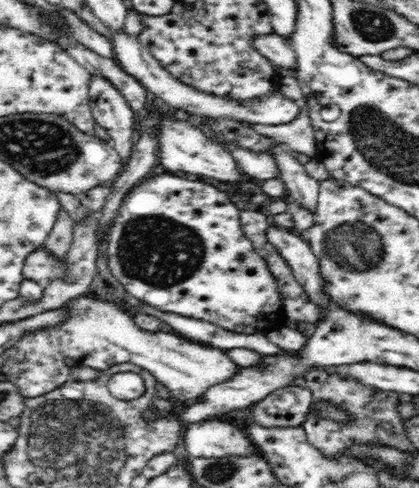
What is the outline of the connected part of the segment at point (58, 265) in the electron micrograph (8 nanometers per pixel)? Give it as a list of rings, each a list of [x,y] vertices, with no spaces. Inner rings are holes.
[[[42,246],[26,257],[22,274],[26,279],[47,284],[56,281],[56,278],[64,278],[66,274],[64,270],[66,270],[66,260],[56,259]]]

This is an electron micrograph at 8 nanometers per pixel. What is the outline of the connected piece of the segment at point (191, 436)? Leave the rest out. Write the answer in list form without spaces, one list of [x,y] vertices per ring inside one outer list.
[[[222,419],[190,423],[184,432],[183,442],[189,454],[198,458],[210,456],[257,456],[260,454],[243,430]]]

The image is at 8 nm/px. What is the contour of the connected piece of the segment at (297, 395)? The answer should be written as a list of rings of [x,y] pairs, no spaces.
[[[288,385],[274,390],[251,408],[254,423],[266,428],[300,427],[312,406],[312,391]]]

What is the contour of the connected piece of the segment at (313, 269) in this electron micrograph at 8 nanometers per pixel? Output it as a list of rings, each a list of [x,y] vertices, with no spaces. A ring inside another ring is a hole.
[[[271,222],[266,234],[280,256],[290,265],[296,280],[304,287],[308,297],[316,305],[328,310],[330,302],[323,291],[323,278],[319,275],[319,262],[308,243],[299,233],[275,226]]]

